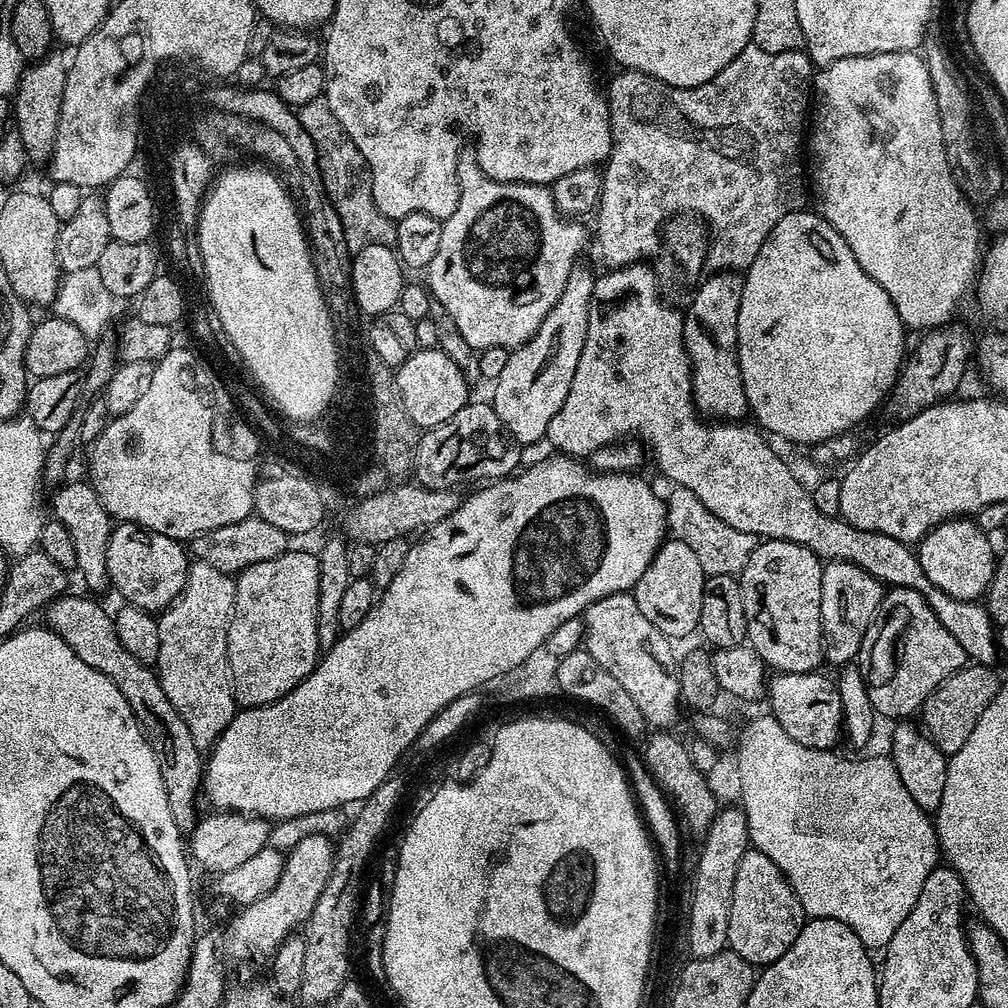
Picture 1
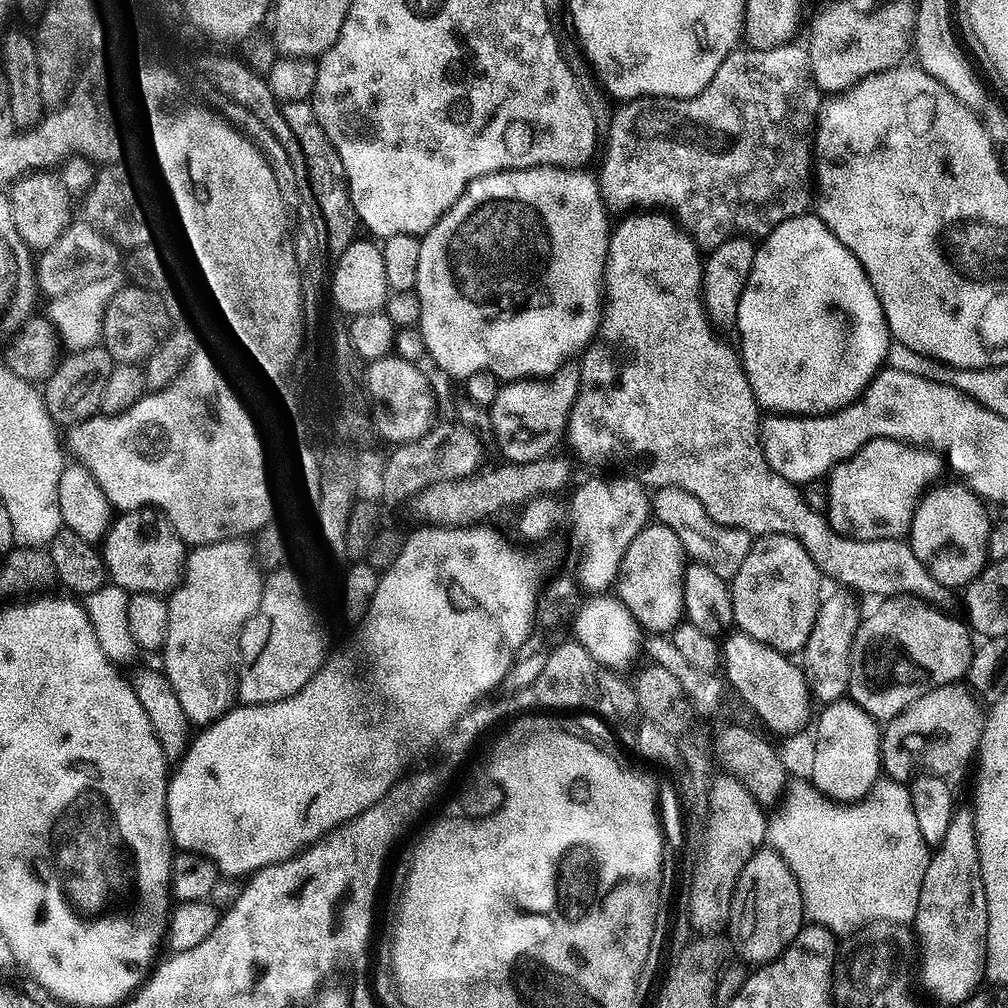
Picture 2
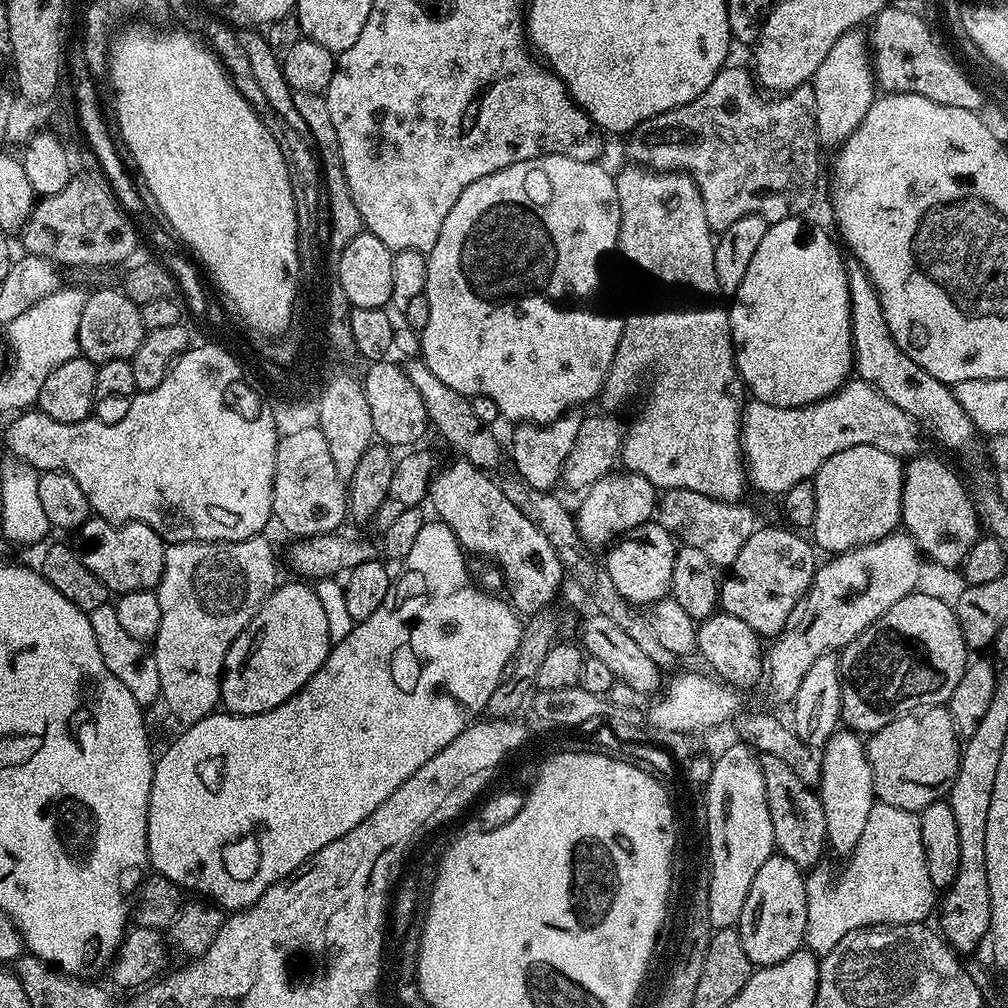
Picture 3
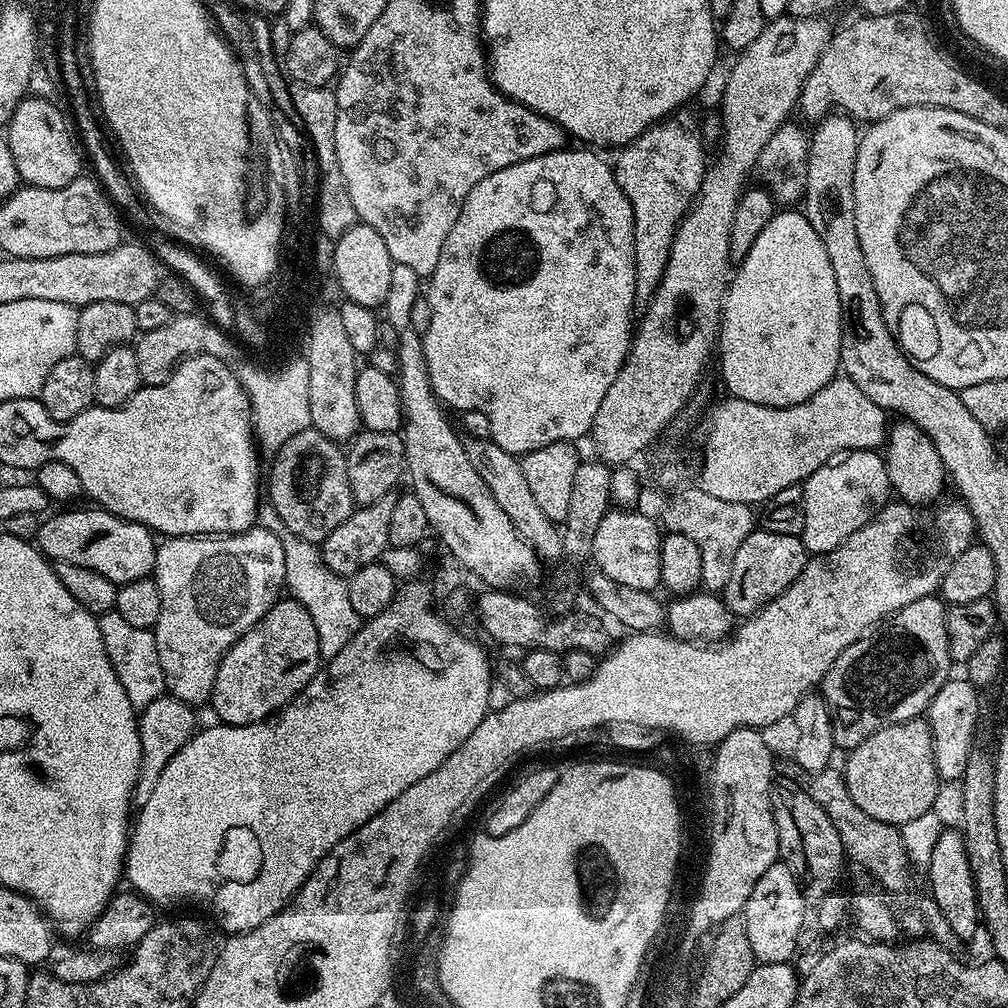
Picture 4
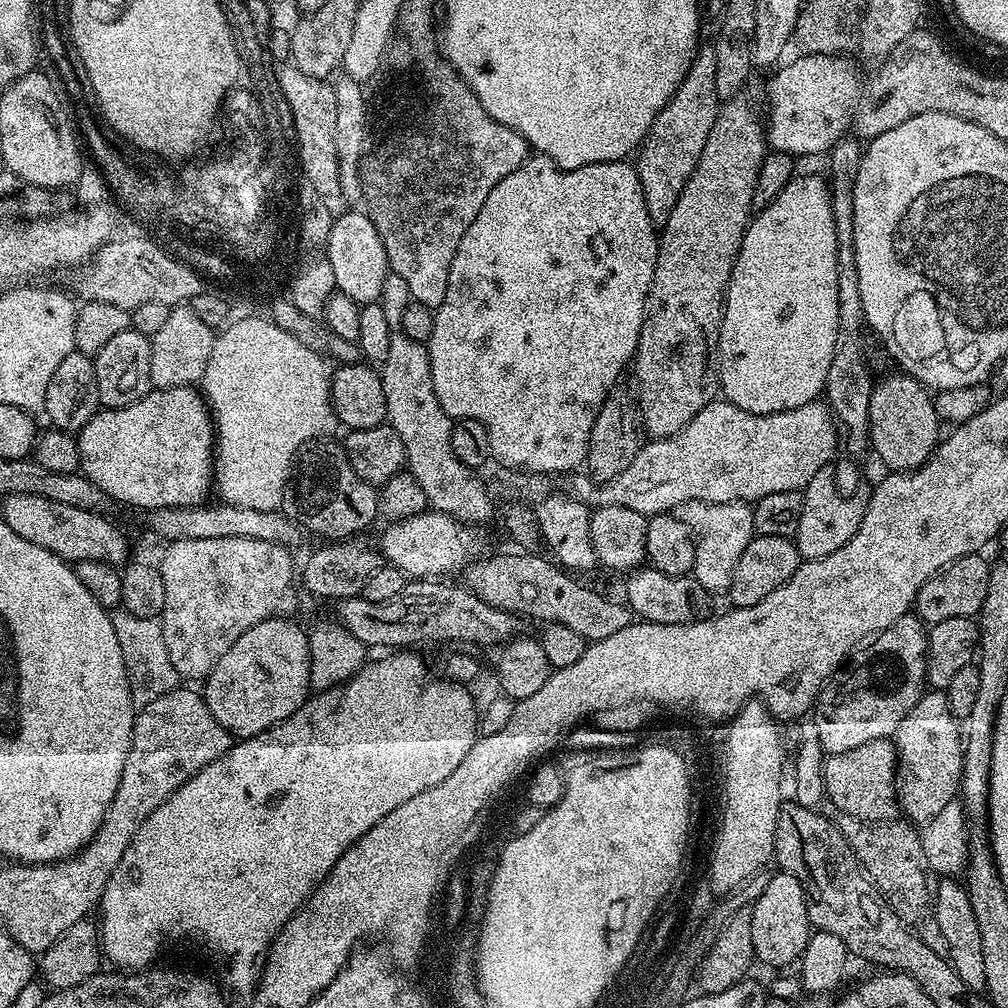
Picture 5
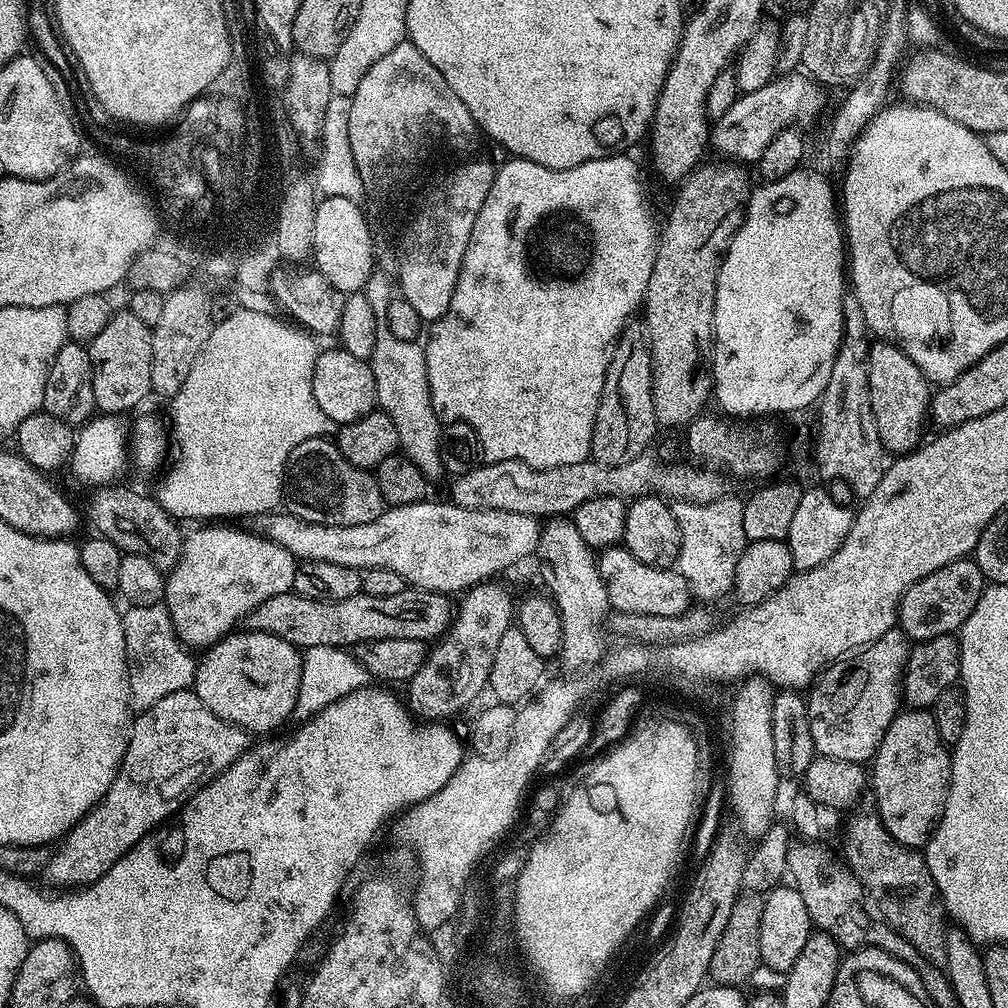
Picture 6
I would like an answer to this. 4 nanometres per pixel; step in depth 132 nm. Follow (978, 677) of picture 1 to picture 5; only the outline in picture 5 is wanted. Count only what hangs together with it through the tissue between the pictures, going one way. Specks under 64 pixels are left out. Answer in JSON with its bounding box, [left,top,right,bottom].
[823,739,898,822]

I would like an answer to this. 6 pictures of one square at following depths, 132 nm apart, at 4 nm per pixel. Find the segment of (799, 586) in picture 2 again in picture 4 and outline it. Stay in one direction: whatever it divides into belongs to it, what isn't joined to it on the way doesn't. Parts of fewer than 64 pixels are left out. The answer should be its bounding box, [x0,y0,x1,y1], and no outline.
[722,530,810,617]

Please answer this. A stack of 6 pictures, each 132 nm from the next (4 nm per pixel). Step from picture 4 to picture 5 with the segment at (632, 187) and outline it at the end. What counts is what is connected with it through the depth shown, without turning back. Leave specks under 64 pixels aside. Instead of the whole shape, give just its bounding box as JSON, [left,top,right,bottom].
[634,47,718,226]

